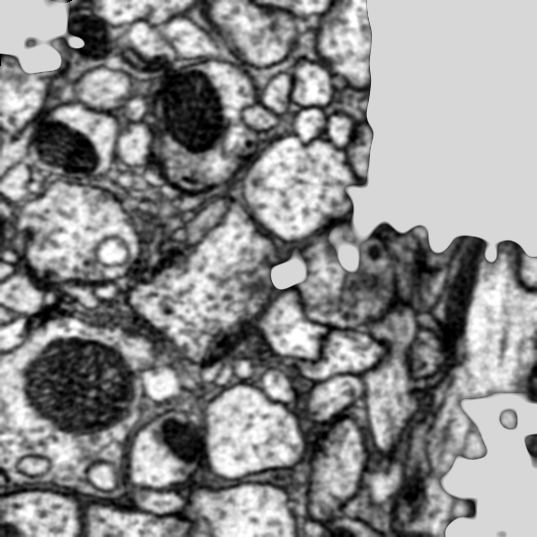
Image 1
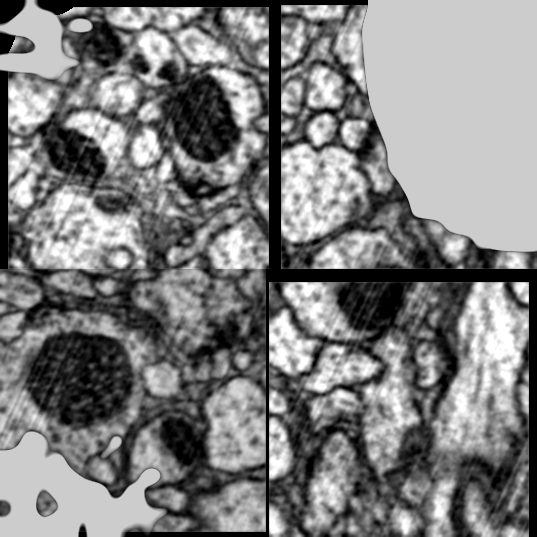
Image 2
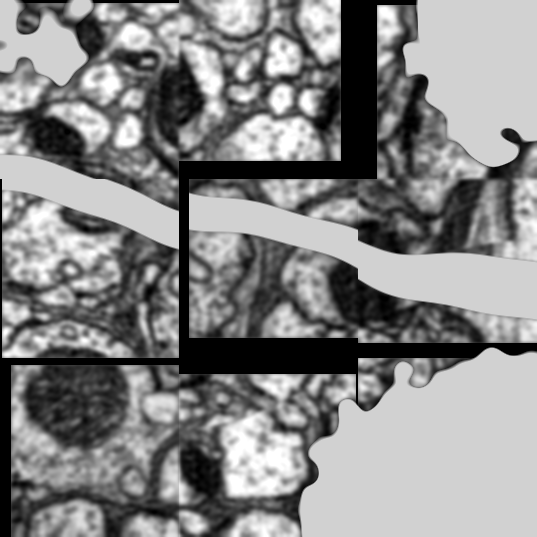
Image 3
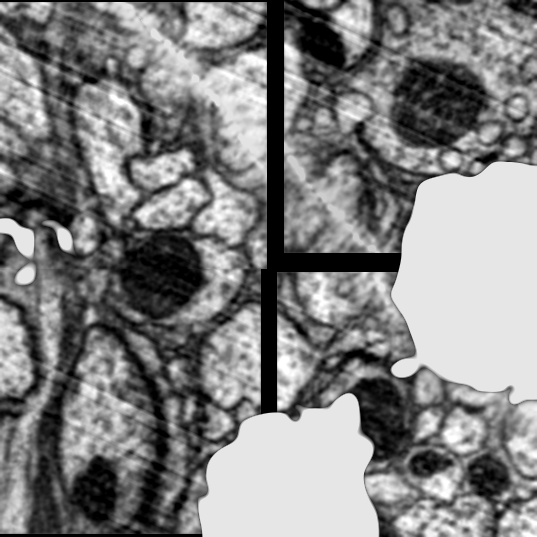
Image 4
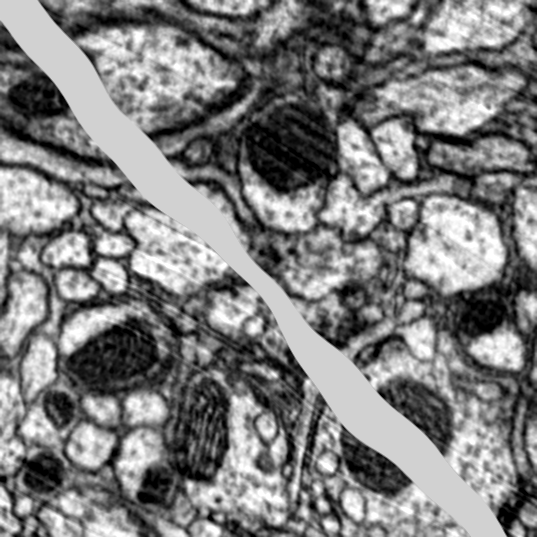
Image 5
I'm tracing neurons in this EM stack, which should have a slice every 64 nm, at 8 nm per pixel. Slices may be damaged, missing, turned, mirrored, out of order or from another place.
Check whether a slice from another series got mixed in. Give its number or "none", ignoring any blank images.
none

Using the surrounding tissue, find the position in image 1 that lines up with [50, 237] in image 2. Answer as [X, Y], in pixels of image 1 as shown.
[42, 231]

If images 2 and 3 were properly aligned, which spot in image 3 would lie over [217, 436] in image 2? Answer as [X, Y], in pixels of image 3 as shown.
[231, 462]

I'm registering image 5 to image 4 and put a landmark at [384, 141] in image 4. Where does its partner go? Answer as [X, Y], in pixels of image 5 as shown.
[383, 367]

